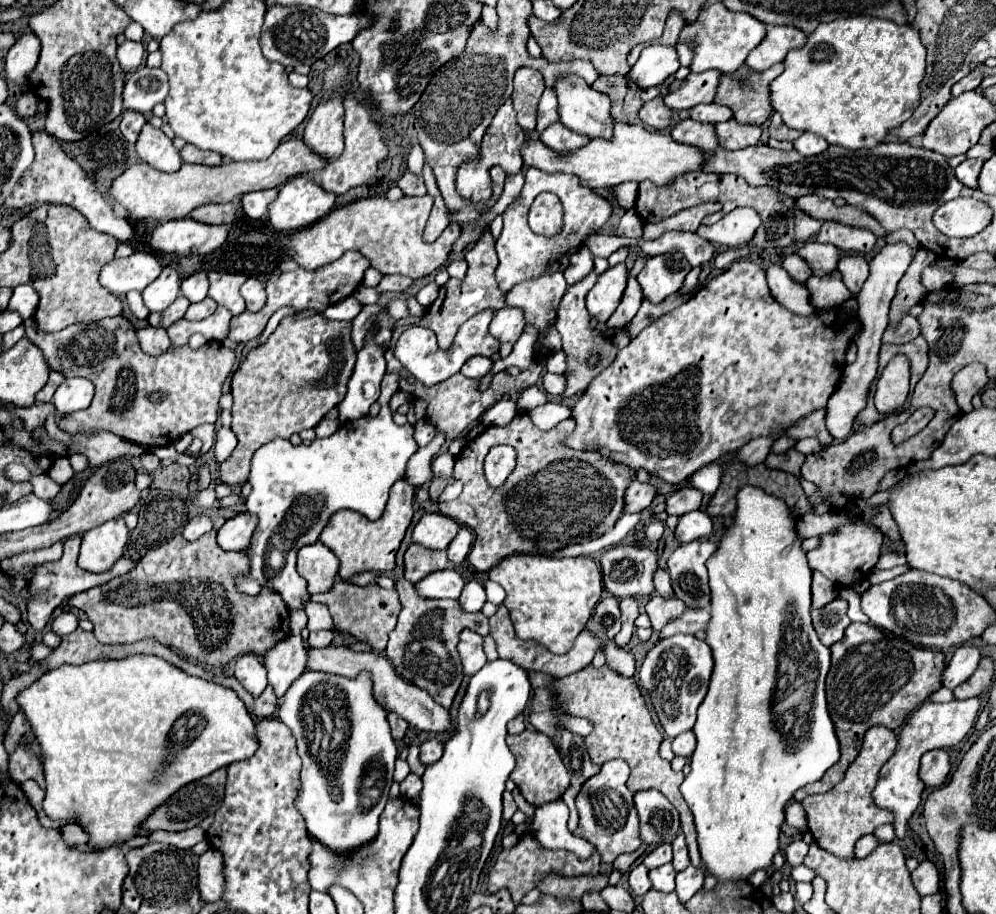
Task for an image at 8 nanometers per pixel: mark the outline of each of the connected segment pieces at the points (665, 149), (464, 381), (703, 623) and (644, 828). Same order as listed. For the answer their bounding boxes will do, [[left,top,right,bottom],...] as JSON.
[[522,123,710,189],[386,341,544,441],[660,609,710,639],[634,789,678,845]]

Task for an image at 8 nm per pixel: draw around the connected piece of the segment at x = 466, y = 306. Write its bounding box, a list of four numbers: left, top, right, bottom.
[420,229,502,349]

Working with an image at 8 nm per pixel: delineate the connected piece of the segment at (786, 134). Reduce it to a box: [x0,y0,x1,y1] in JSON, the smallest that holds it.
[770,113,802,141]

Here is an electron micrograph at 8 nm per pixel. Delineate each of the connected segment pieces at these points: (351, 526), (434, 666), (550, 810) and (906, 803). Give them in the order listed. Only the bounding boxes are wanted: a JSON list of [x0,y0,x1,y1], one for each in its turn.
[[319,479,414,581],[386,579,490,709],[530,799,596,859],[872,699,980,839]]

